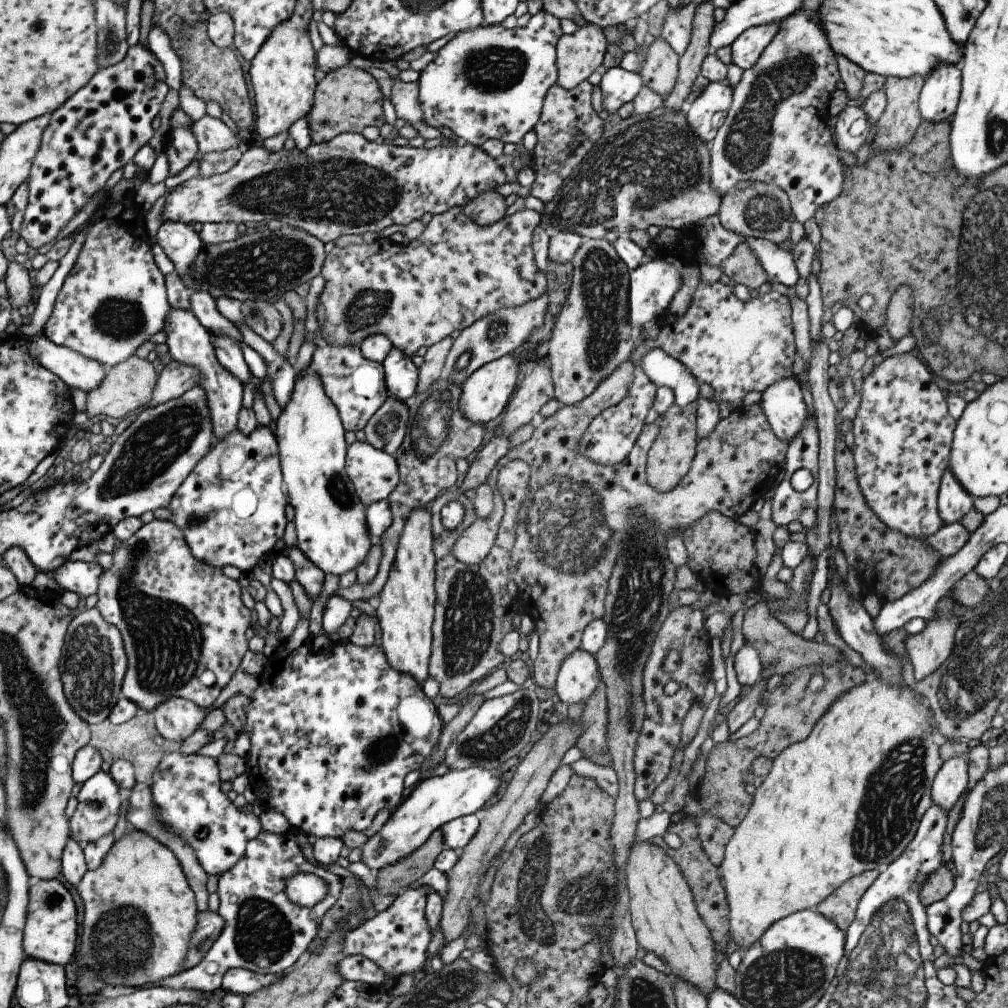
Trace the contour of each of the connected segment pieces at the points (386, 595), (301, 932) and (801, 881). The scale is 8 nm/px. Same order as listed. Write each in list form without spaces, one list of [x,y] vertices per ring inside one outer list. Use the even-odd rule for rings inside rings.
[[[413,508],[405,518],[405,524],[395,548],[394,560],[389,568],[386,581],[378,593],[379,604],[374,609],[381,631],[381,650],[385,654],[391,670],[409,674],[417,684],[422,684],[428,676],[428,658],[432,634],[430,631],[434,614],[436,592],[434,589],[433,538],[431,538],[431,514],[427,508]]]
[[[259,831],[247,842],[242,857],[227,872],[219,874],[216,893],[219,906],[216,913],[223,920],[223,928],[201,962],[179,974],[161,978],[144,986],[104,985],[97,994],[105,998],[119,998],[133,994],[143,988],[165,987],[169,990],[197,990],[211,994],[219,987],[219,981],[229,969],[247,969],[257,974],[280,975],[310,949],[310,943],[319,931],[319,924],[327,908],[334,904],[341,890],[341,878],[327,872],[325,868],[309,864],[297,845],[296,834],[286,831],[282,834]],[[293,874],[313,874],[327,884],[327,894],[315,906],[297,906],[285,896],[285,880]]]
[[[868,677],[863,680],[863,684],[849,688],[847,692],[837,696],[837,700],[831,702],[831,706],[812,726],[807,738],[790,744],[772,760],[767,776],[752,795],[747,814],[733,828],[731,838],[724,848],[723,860],[718,866],[728,904],[730,940],[733,940],[737,946],[743,946],[747,949],[753,942],[759,940],[762,932],[773,922],[803,909],[815,909],[819,902],[827,898],[848,878],[879,868],[881,864],[888,865],[903,852],[903,849],[911,842],[921,816],[931,804],[932,780],[943,764],[939,754],[937,754],[939,746],[934,744],[932,740],[931,730],[933,727],[932,724],[929,724],[929,718],[932,718],[932,711],[923,696],[913,692],[903,683],[887,686],[887,684],[879,682],[877,678]]]

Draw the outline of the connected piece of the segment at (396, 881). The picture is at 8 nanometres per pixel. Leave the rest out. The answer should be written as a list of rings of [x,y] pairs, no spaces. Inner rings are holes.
[[[441,829],[434,830],[425,842],[399,862],[391,866],[380,868],[375,874],[375,890],[381,896],[398,894],[405,888],[419,880],[423,874],[433,867],[437,855],[445,848]]]

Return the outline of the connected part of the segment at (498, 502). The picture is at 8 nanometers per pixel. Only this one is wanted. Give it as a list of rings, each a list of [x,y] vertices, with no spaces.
[[[623,360],[609,376],[599,382],[595,390],[585,396],[583,400],[572,405],[560,406],[559,410],[544,418],[542,422],[535,426],[531,437],[522,444],[509,449],[493,466],[486,483],[493,491],[493,510],[487,518],[479,518],[465,528],[459,538],[453,544],[453,556],[457,562],[467,565],[477,565],[488,555],[490,548],[497,534],[498,524],[504,513],[504,504],[498,491],[496,490],[496,479],[498,472],[513,459],[519,459],[528,464],[529,478],[527,478],[527,496],[520,504],[517,512],[517,524],[515,526],[515,540],[510,551],[509,558],[509,579],[515,582],[517,590],[527,592],[527,613],[533,621],[535,632],[539,638],[537,656],[533,662],[533,670],[530,677],[533,686],[539,688],[549,688],[554,686],[554,680],[559,670],[559,664],[580,646],[580,636],[583,628],[592,620],[601,619],[604,613],[604,596],[606,595],[608,578],[611,576],[611,569],[621,550],[623,544],[627,544],[627,534],[629,530],[624,528],[619,531],[620,516],[628,508],[637,508],[643,516],[647,516],[655,530],[669,536],[673,530],[685,530],[693,522],[697,522],[703,514],[707,512],[719,512],[723,516],[735,520],[744,512],[751,509],[755,500],[763,499],[763,496],[773,486],[775,475],[784,468],[785,452],[787,442],[779,440],[771,432],[771,428],[766,421],[763,412],[758,405],[739,406],[731,411],[727,418],[721,418],[715,426],[713,432],[707,438],[696,438],[695,454],[687,470],[687,474],[679,480],[679,484],[670,491],[660,493],[655,491],[646,481],[646,456],[647,451],[658,433],[658,423],[644,424],[642,432],[634,442],[633,448],[621,462],[613,466],[599,466],[585,458],[579,452],[579,438],[589,426],[589,422],[603,412],[607,407],[617,404],[625,398],[631,382],[633,382],[633,364]]]

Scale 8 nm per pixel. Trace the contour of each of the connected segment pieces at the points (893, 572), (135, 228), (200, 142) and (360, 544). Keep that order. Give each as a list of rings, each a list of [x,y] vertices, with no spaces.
[[[843,434],[835,437],[834,466],[836,479],[834,484],[835,526],[839,530],[838,548],[845,557],[849,572],[857,576],[862,588],[869,594],[875,594],[881,602],[890,603],[901,598],[919,584],[923,584],[933,568],[939,564],[939,554],[933,554],[921,540],[907,536],[902,532],[887,528],[871,512],[859,492],[855,478],[854,460],[850,448],[845,446]]]
[[[128,195],[115,202],[103,200],[89,216],[85,223],[87,232],[84,242],[64,277],[51,316],[40,332],[57,346],[65,346],[79,352],[83,358],[91,358],[109,368],[127,360],[145,340],[149,340],[149,336],[162,330],[170,308],[165,298],[164,276],[155,266],[141,211],[133,210],[125,197]]]
[[[203,115],[199,120],[189,124],[193,138],[197,140],[197,152],[221,151],[228,148],[237,148],[243,142],[228,128],[219,118],[211,118],[209,115]]]
[[[306,369],[297,373],[289,402],[281,410],[276,419],[275,436],[277,440],[279,466],[282,474],[284,492],[287,503],[294,512],[293,528],[295,528],[296,547],[324,574],[341,576],[347,570],[354,570],[363,563],[372,540],[365,524],[365,510],[355,494],[353,485],[345,473],[345,455],[347,446],[343,440],[345,430],[339,418],[339,412],[323,390],[321,378]]]

